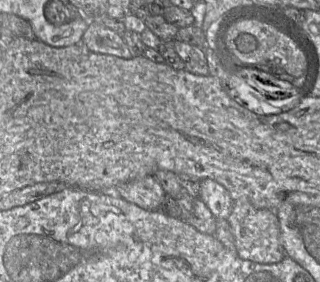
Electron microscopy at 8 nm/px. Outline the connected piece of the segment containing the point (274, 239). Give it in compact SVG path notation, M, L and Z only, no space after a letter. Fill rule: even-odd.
M247 199L233 202L227 219L234 238L237 255L243 259L260 264L275 264L285 258L285 250L280 241L279 221L274 211L257 209Z

